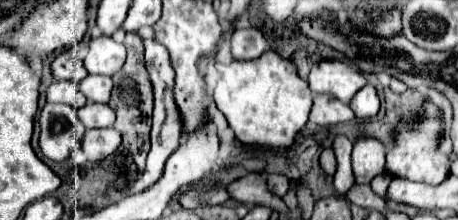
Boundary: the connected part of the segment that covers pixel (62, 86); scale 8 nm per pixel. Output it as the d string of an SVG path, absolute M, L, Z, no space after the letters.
M54 81L48 87L48 101L50 103L68 103L74 109L82 109L86 105L86 97L78 89L78 83L72 83L72 81Z

